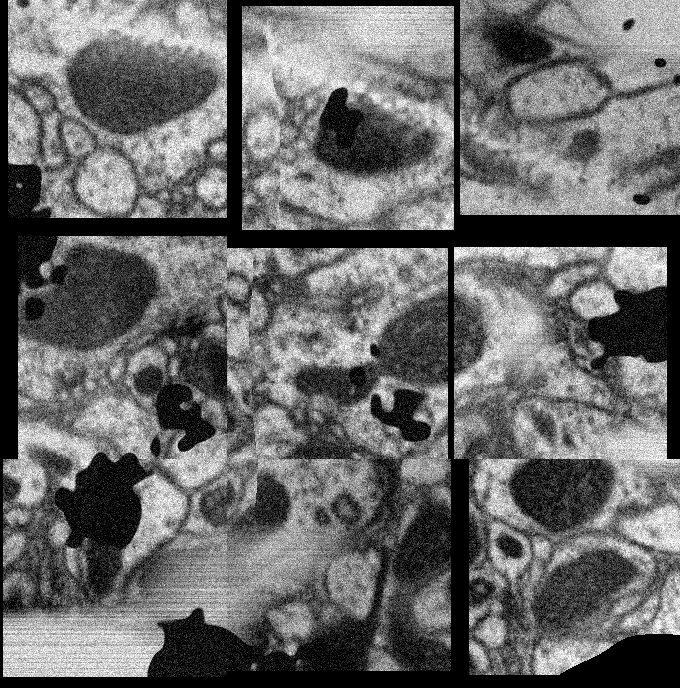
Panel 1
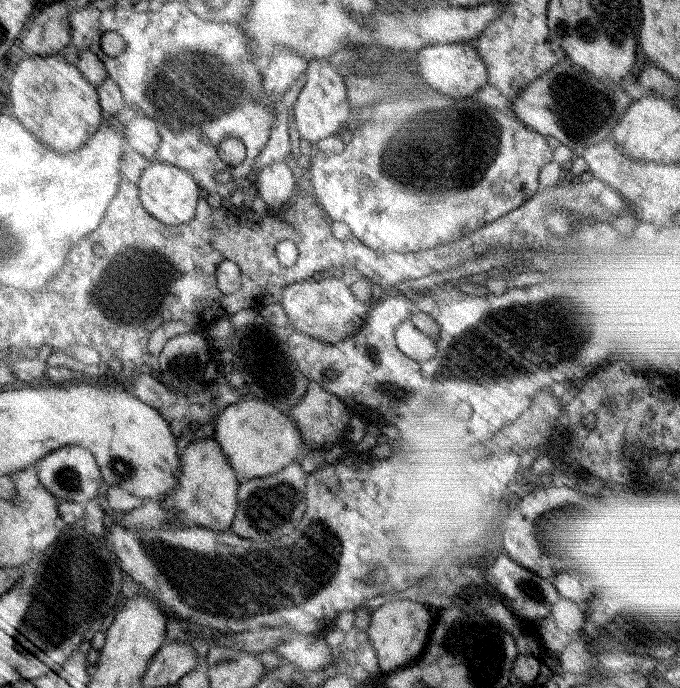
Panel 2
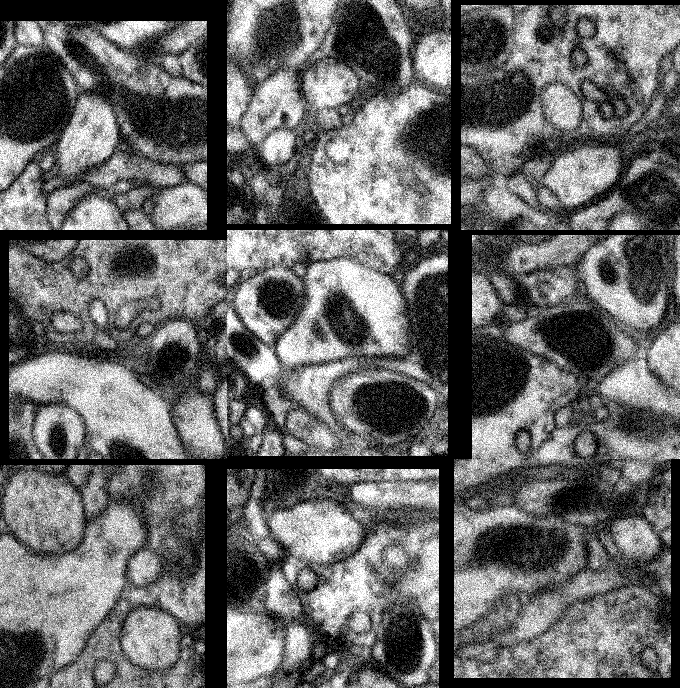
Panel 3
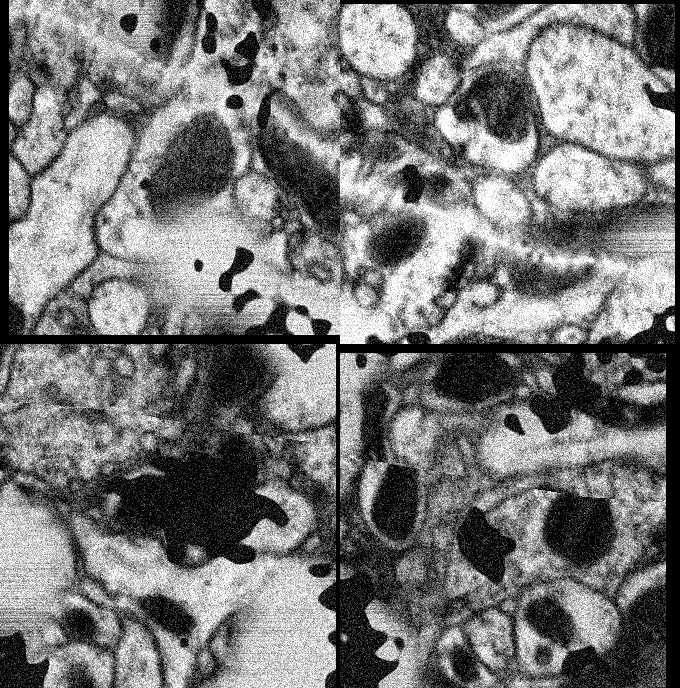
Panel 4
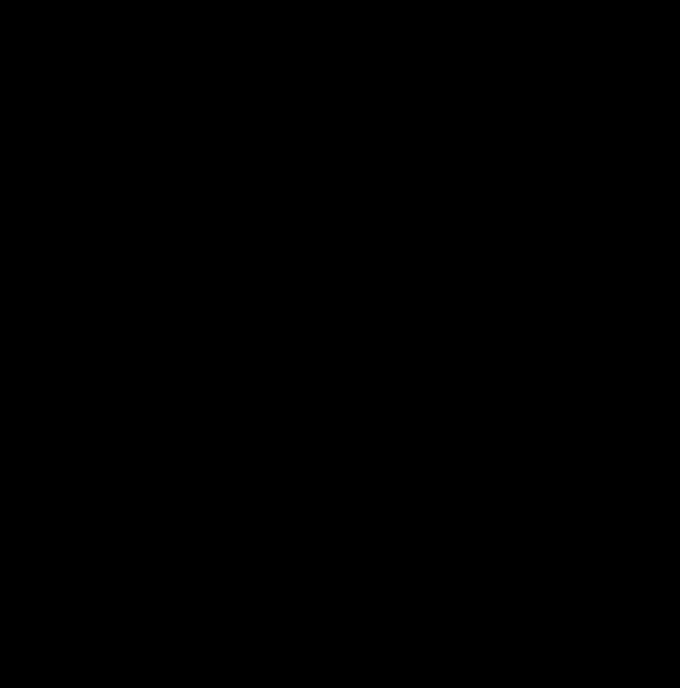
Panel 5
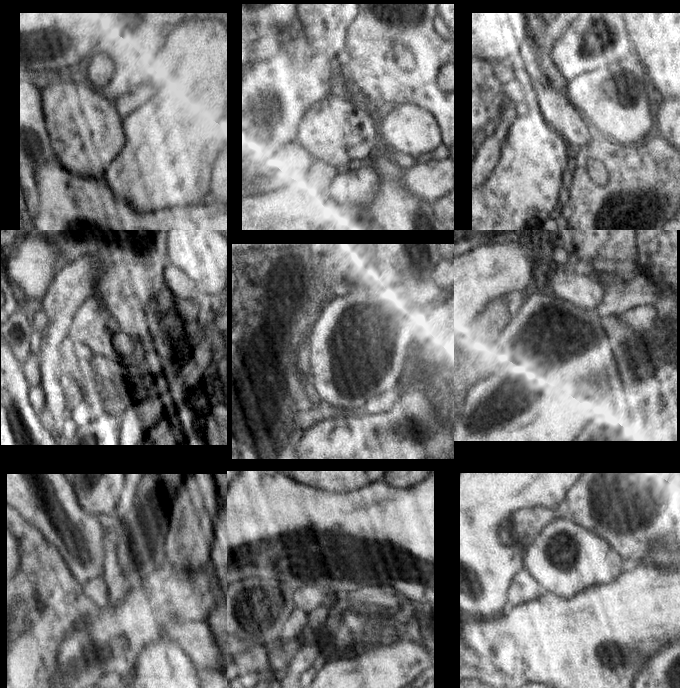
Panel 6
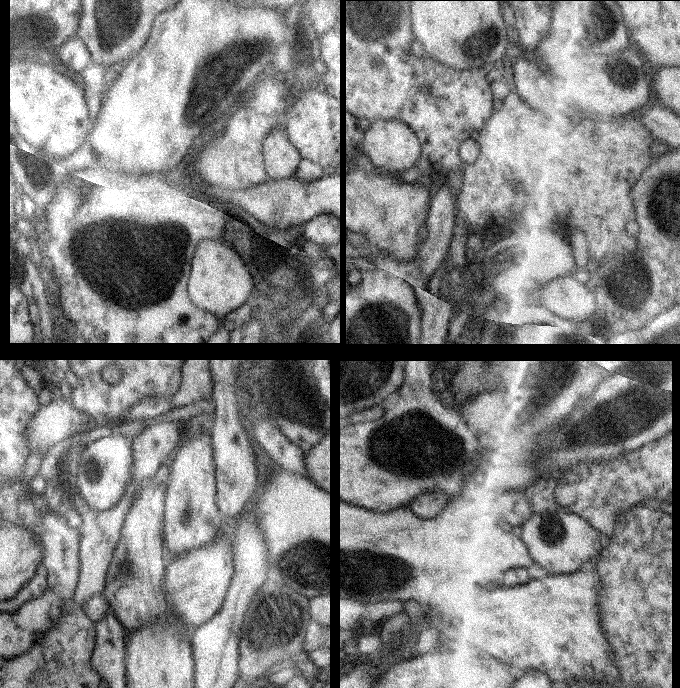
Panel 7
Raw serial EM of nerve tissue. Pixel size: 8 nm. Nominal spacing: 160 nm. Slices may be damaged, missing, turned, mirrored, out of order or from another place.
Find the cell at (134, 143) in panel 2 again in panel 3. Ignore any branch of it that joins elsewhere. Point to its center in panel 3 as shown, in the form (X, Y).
(145, 568)

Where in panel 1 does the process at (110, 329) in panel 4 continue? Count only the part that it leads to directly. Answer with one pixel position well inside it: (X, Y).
(105, 181)

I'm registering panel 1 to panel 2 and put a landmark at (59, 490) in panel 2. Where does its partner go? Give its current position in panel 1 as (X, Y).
(12, 496)

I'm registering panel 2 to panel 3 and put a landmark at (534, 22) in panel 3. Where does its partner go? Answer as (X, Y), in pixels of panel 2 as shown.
(331, 492)

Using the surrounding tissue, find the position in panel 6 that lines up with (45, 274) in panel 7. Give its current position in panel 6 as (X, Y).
(31, 251)

